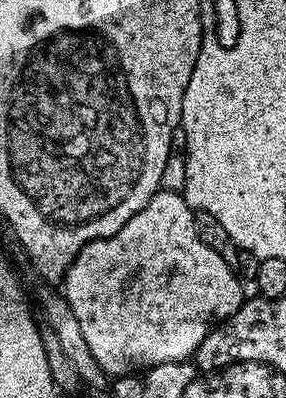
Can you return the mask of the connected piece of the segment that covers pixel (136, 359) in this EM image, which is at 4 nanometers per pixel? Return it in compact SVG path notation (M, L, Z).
M159 190L135 216L128 218L128 222L124 222L124 226L120 226L118 233L106 240L93 240L91 244L86 244L78 251L78 257L71 262L64 277L64 283L66 283L64 295L72 306L72 314L76 314L76 318L80 322L80 331L83 332L84 339L88 341L88 350L92 350L92 358L96 358L96 362L100 362L107 377L129 376L168 362L189 360L200 346L200 342L204 342L204 338L209 334L211 328L221 324L232 314L236 314L236 310L240 310L244 299L243 281L232 265L224 262L224 258L220 258L220 254L216 254L216 250L212 250L212 246L204 246L204 242L200 242L200 234L196 234L194 213L194 209L188 206L182 192Z

